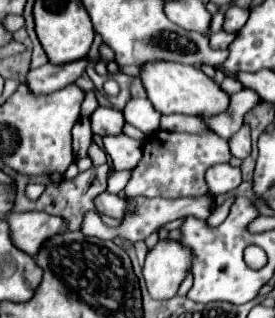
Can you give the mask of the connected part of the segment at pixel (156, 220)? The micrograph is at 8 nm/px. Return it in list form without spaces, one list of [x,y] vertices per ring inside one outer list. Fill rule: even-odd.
[[[144,196],[128,198],[128,210],[126,210],[120,226],[108,228],[102,224],[98,212],[88,212],[84,218],[84,224],[82,224],[82,232],[86,232],[88,236],[102,236],[102,240],[124,238],[130,242],[138,242],[138,240],[146,240],[154,230],[158,230],[164,224],[168,224],[176,218],[182,218],[182,216],[194,216],[194,218],[206,220],[210,216],[210,198],[190,198],[190,200],[166,200],[166,198],[144,198]]]

